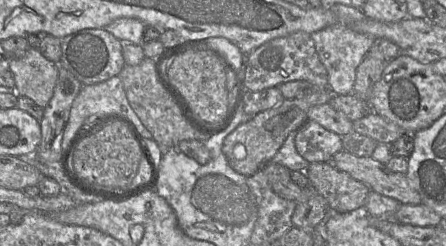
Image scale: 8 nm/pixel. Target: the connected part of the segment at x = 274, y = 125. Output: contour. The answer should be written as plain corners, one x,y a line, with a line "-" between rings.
329,87
319,88
303,98
284,99
277,106
252,116
234,129
223,142
222,151
229,165
245,177
253,175
262,166
270,163
287,136
297,131
308,120
307,114
312,107
329,103
333,96

